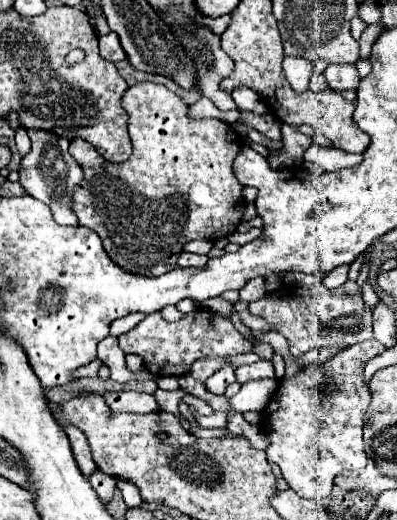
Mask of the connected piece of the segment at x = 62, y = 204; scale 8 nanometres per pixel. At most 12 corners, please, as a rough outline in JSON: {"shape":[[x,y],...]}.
{"shape":[[28,130],[18,174],[62,226],[78,226],[72,194],[84,172],[68,142]]}

